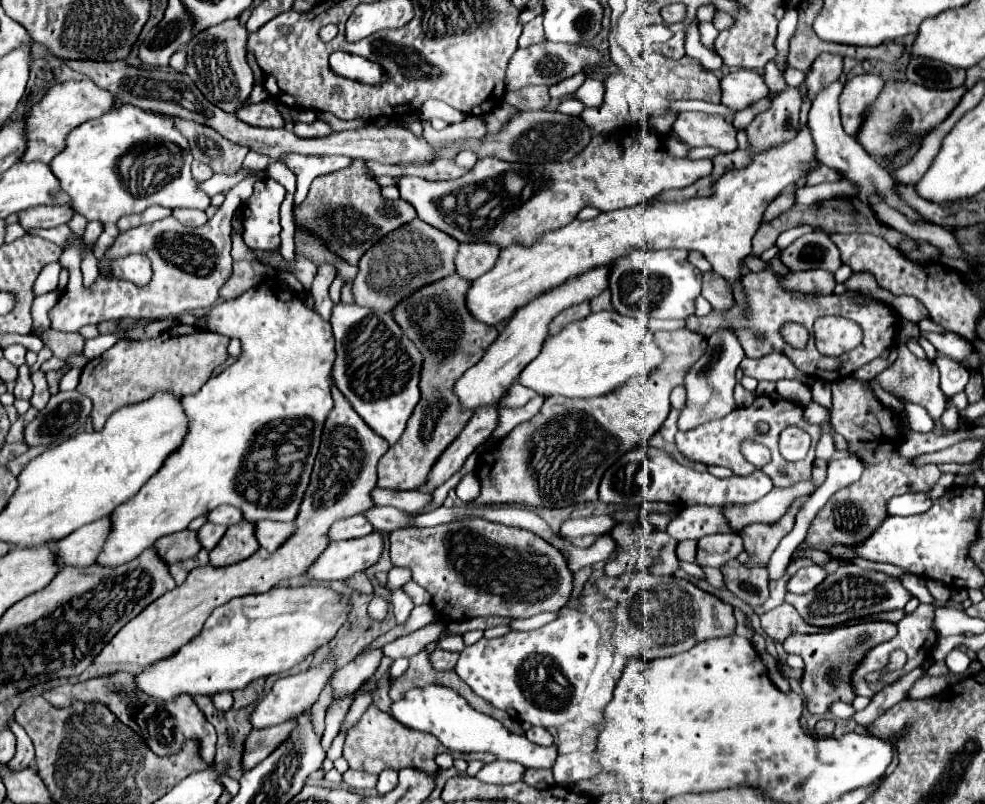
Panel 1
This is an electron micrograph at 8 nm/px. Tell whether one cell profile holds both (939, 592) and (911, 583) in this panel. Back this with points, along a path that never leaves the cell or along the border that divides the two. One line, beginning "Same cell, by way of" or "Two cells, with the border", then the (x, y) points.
Two cells, with the border (927, 580), (925, 582), (927, 590), (929, 590), (931, 596), (933, 596), (933, 598), (935, 598), (936, 600)

